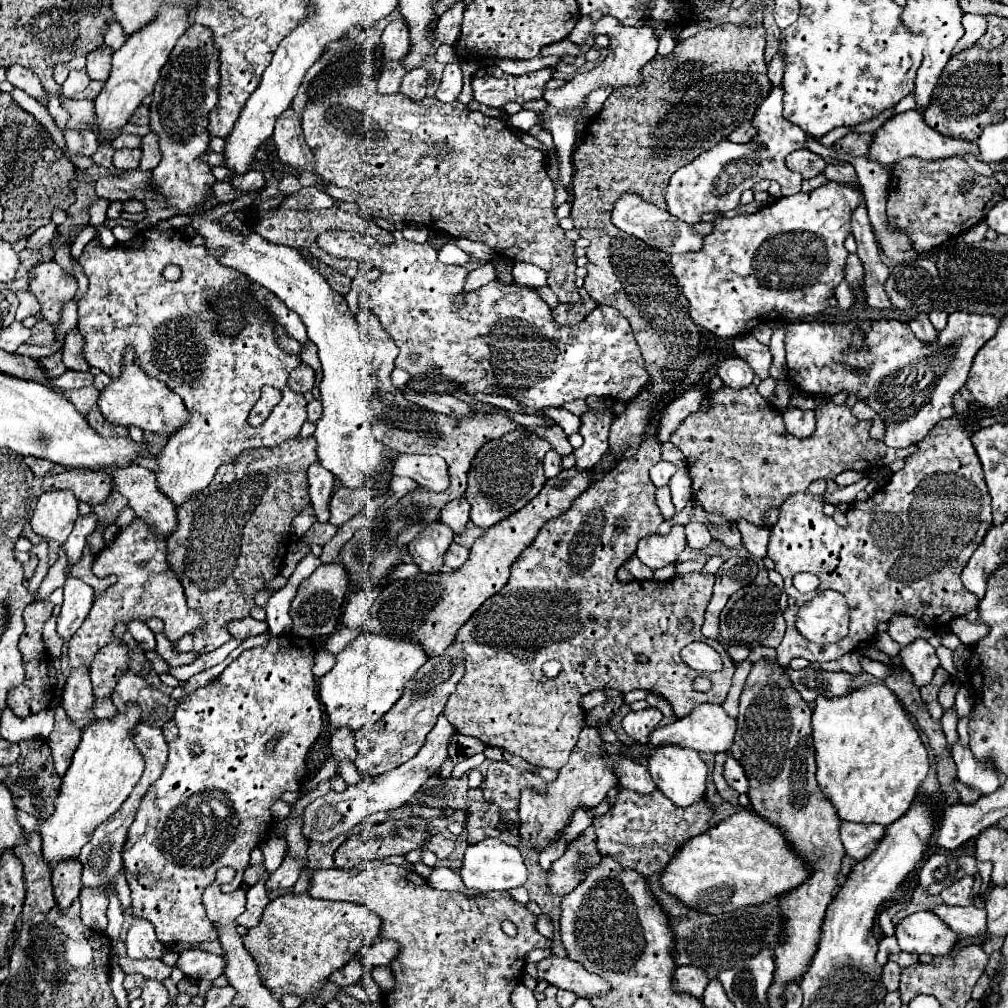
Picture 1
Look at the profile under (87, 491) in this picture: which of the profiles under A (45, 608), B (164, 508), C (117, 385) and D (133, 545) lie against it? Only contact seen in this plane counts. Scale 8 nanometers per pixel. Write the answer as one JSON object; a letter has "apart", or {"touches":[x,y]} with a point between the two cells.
{"A":"apart","B":{"touches":[113,481]},"C":"apart","D":"apart"}

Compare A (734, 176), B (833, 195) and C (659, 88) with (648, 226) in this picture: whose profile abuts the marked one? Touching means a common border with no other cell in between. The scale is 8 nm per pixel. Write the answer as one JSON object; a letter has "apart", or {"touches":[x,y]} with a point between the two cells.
{"A":{"touches":[678,218]},"B":{"touches":[690,251]},"C":{"touches":[634,235]}}

